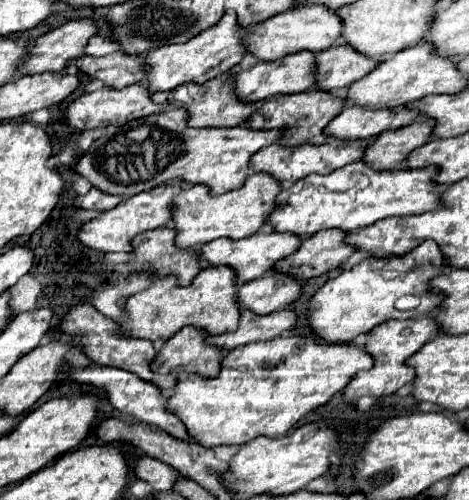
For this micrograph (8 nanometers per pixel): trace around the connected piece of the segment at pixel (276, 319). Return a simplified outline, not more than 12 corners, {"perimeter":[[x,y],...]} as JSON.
{"perimeter":[[240,311],[238,329],[212,335],[208,345],[234,347],[268,341],[290,331],[294,311],[254,315]]}

